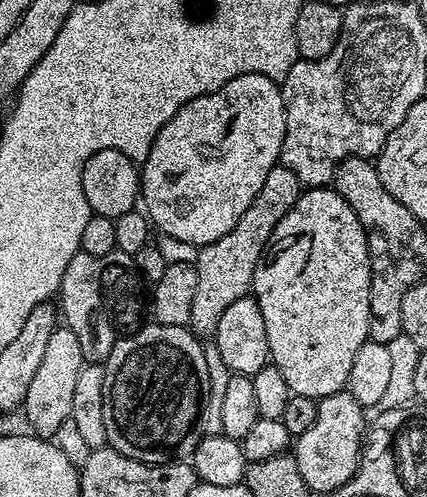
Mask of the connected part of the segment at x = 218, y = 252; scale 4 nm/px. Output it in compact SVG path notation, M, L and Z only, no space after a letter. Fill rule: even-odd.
M277 165L266 173L266 181L262 189L258 189L258 197L254 197L254 205L238 217L238 225L226 233L226 237L218 237L210 245L199 248L194 264L198 273L198 289L194 296L194 305L190 309L190 327L197 336L215 336L218 329L218 320L226 308L234 305L242 296L249 294L254 281L256 266L264 255L264 248L268 246L278 221L298 201L302 193L302 185L290 169ZM208 335L208 336L204 336Z

